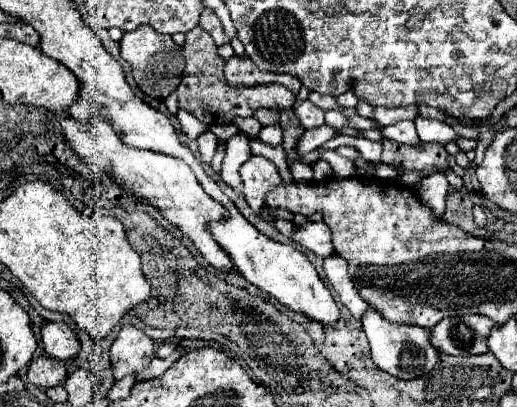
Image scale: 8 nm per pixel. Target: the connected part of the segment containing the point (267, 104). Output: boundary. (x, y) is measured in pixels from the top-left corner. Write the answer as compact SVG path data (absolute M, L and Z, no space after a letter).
M200 26L186 32L182 52L186 68L176 90L178 106L192 112L198 120L206 124L224 124L236 116L252 116L258 108L284 110L296 102L296 96L288 92L288 88L280 88L278 84L268 84L264 88L228 88L228 84L224 84L224 58L216 54L216 44L212 36Z

